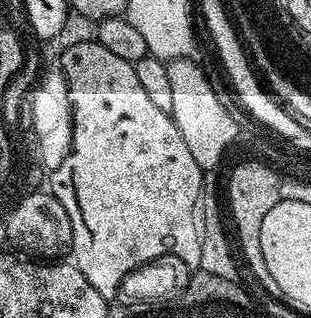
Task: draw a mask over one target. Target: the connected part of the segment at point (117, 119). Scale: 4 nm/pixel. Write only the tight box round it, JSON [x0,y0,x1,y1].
[50,39,204,299]

